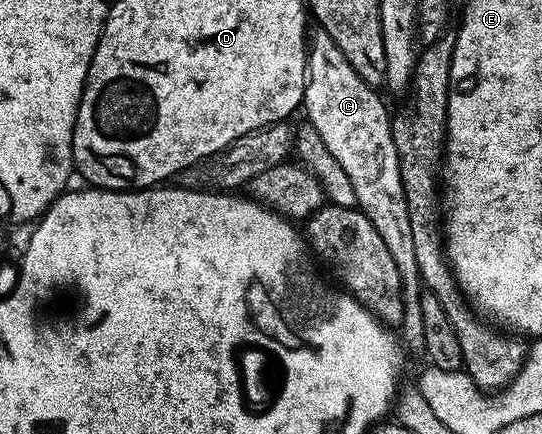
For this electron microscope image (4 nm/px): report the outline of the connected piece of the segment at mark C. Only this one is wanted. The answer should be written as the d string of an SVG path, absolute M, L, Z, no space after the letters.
M318 27L309 34L308 52L306 54L306 90L302 96L304 102L305 120L324 139L324 147L332 151L336 163L344 167L348 179L352 179L352 191L356 191L358 200L357 208L380 231L380 239L388 246L388 252L396 264L396 271L400 276L400 299L403 300L404 317L398 326L401 342L409 353L423 354L426 350L424 343L424 321L421 314L420 299L424 292L424 286L419 275L419 267L416 264L416 250L412 248L412 223L408 219L408 199L404 199L404 183L400 179L400 163L396 155L396 143L392 139L392 127L390 119L391 110L386 110L382 102L379 90L375 86L364 83L356 71L352 71L352 63L344 59L344 51L336 47L332 35Z

